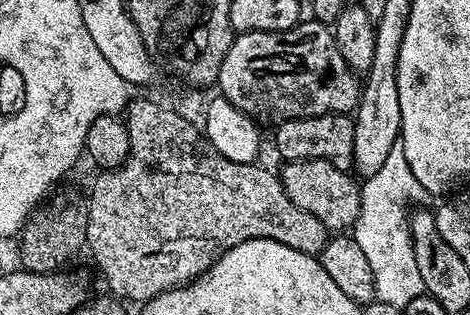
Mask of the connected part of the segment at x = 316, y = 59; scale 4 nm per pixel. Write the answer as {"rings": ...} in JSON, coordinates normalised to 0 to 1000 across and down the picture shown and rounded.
{"rings":[[[655,67],[598,102],[502,108],[479,190],[470,190],[462,263],[470,308],[553,390],[591,394],[685,362],[745,365],[764,327],[766,251],[734,203],[734,178],[717,165],[706,86]]]}

